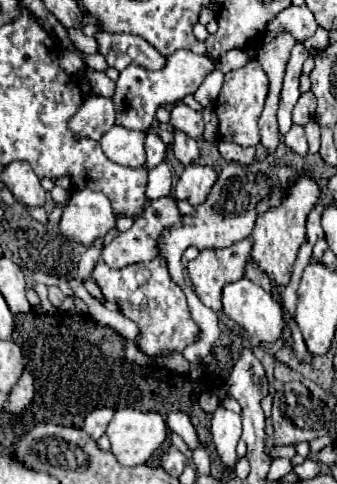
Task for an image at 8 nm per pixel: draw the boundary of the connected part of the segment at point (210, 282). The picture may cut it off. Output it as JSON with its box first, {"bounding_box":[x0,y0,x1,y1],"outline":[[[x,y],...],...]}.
{"bounding_box":[188,238,252,312],"outline":[[[244,238],[224,250],[202,250],[198,258],[188,264],[188,274],[194,292],[204,306],[214,312],[222,310],[220,292],[224,284],[232,284],[244,276],[246,260],[250,258],[252,240]]]}

